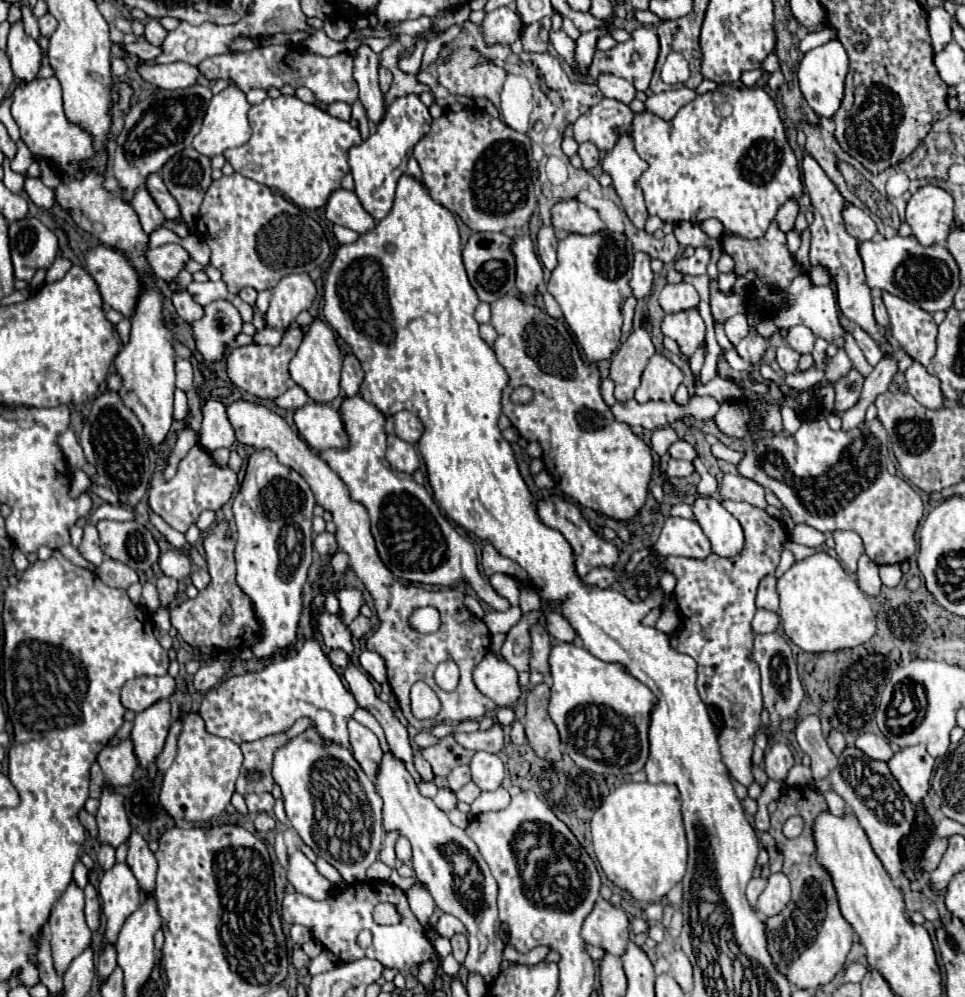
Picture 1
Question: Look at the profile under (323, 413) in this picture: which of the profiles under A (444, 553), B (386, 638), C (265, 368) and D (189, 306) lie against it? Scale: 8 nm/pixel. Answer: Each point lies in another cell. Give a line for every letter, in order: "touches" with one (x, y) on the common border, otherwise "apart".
A: touches (344, 432)
B: touches (305, 441)
C: apart
D: apart

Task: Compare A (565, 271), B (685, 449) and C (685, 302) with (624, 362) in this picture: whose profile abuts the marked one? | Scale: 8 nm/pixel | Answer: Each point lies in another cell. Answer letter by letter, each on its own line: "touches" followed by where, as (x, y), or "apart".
A: touches (617, 348)
B: apart
C: apart

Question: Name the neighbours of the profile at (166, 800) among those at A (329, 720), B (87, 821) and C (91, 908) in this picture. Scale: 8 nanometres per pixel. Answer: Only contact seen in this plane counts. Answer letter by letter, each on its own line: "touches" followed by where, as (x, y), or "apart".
A: touches (215, 734)
B: apart
C: apart

